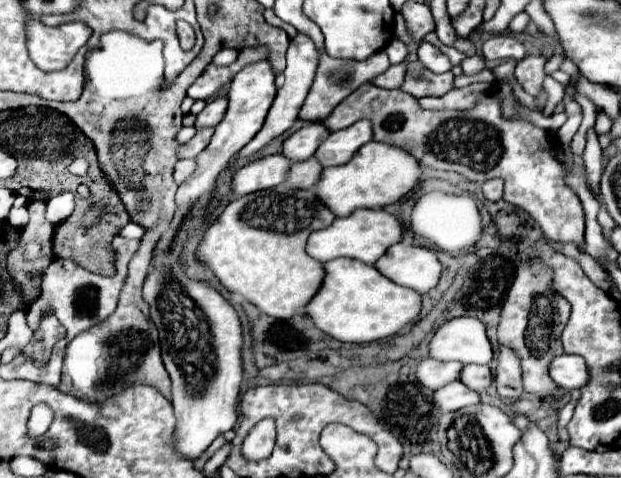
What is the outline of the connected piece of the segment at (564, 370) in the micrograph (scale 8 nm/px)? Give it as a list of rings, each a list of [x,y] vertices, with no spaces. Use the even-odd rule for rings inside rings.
[[[561,355],[551,361],[549,375],[553,381],[557,381],[559,387],[571,391],[581,389],[589,381],[589,369],[585,365],[585,359],[579,355]]]

